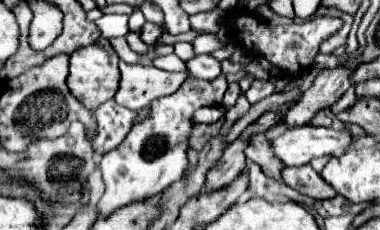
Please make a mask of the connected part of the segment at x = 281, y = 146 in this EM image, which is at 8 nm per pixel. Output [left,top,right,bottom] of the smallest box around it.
[273,126,353,166]

